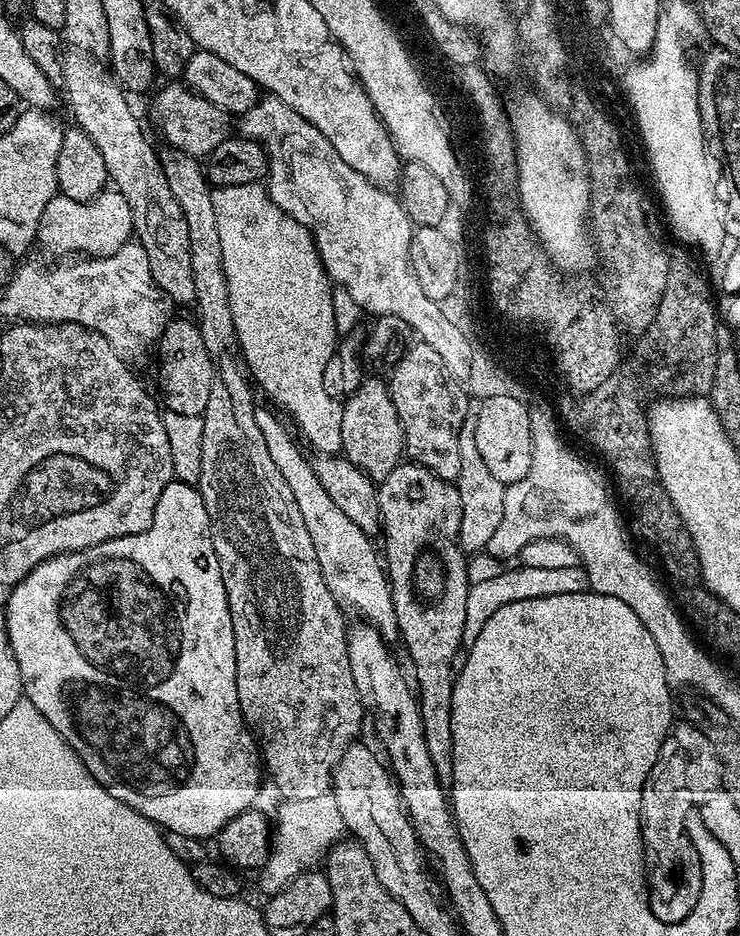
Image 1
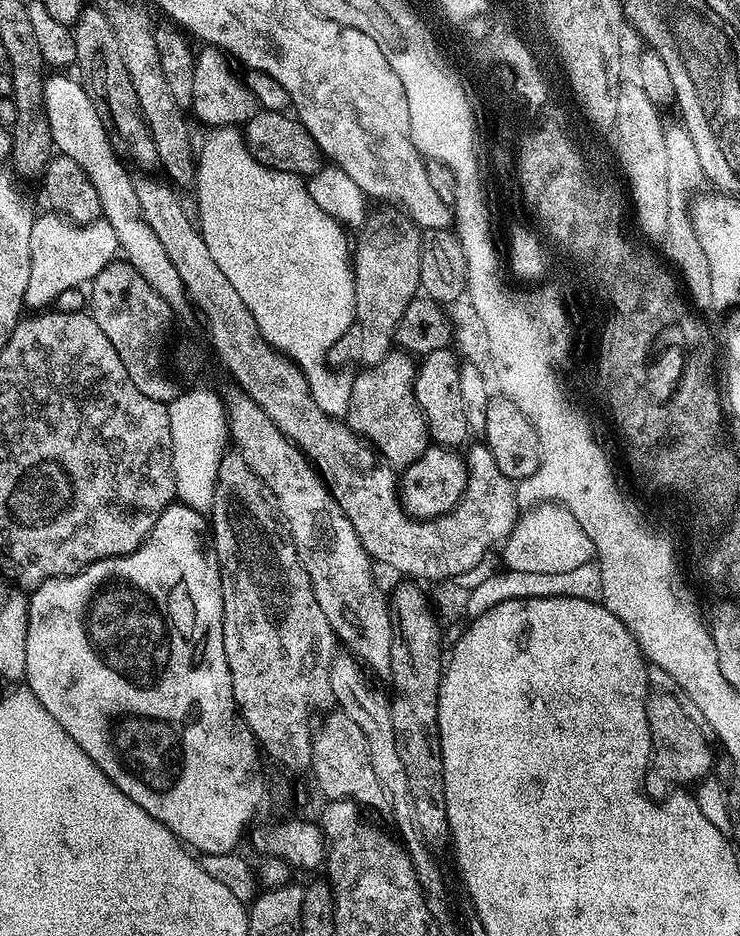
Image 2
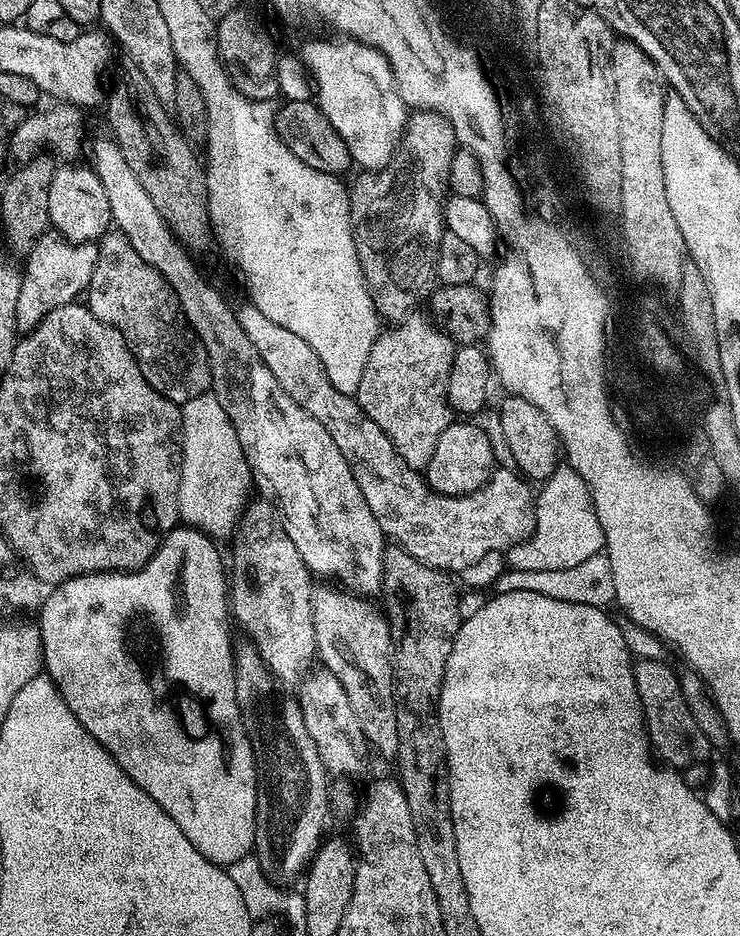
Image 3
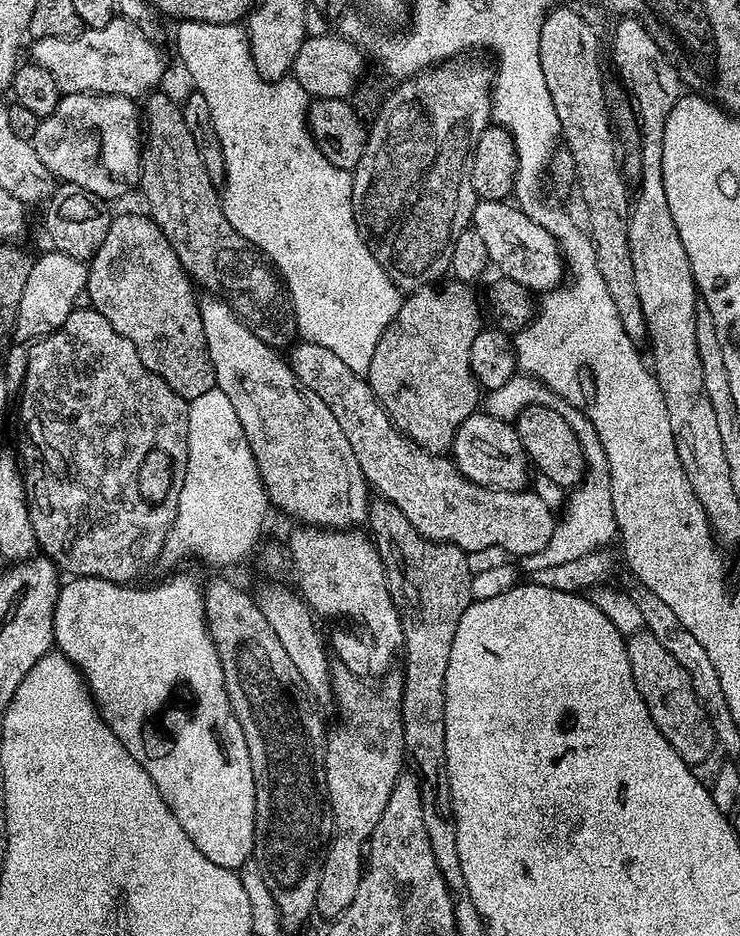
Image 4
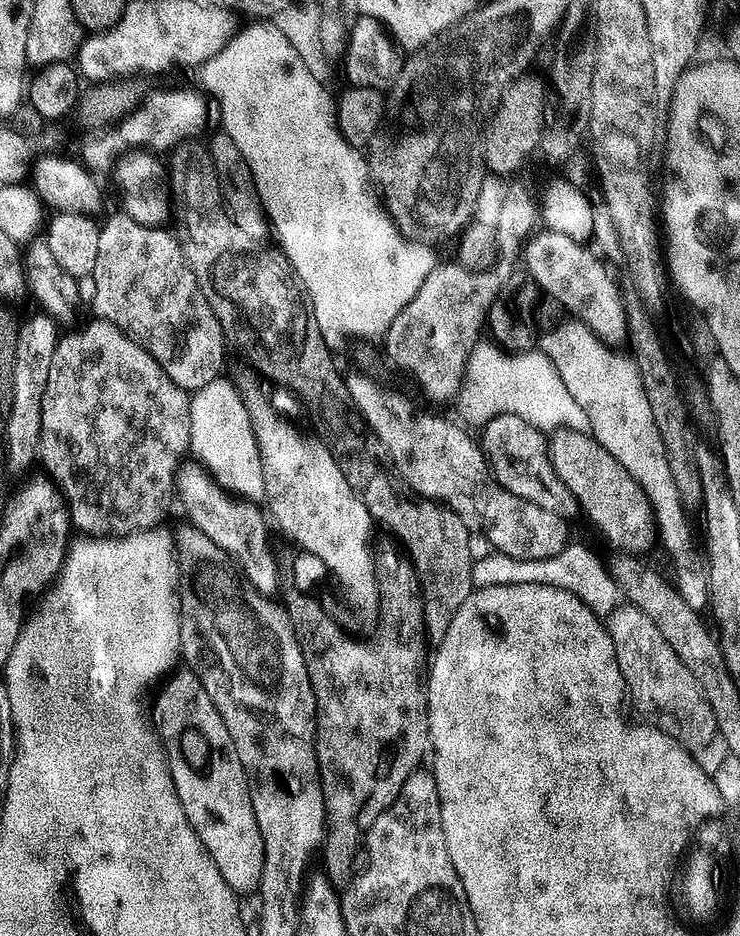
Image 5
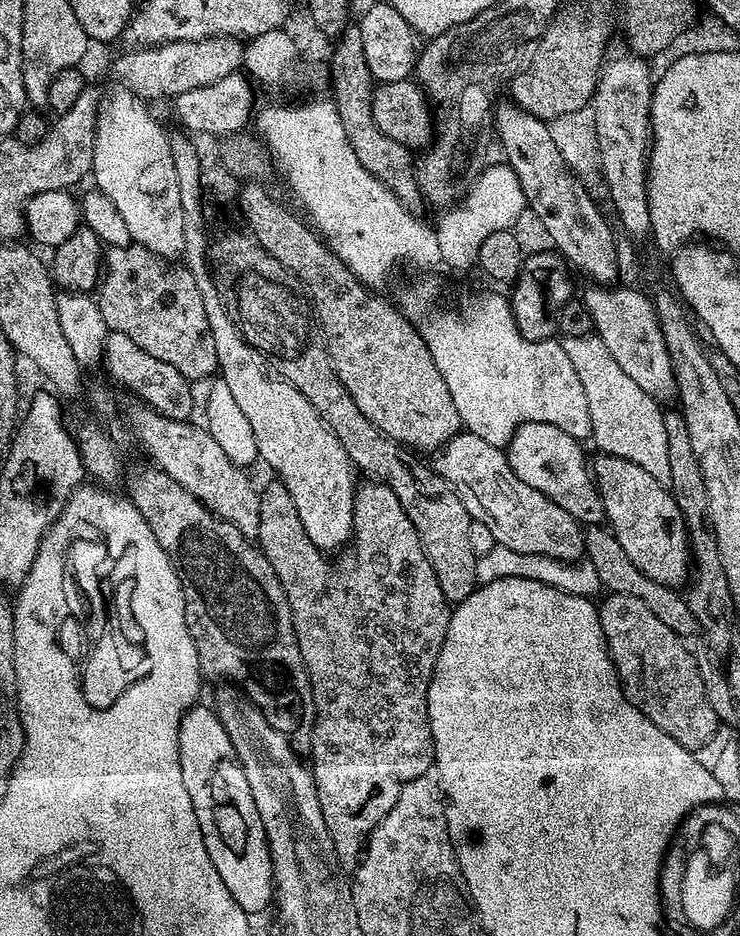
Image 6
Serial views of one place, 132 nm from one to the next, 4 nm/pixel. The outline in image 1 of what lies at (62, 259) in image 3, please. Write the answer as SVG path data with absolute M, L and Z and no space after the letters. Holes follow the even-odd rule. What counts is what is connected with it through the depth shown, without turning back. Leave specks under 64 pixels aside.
M105 190L86 202L59 194L52 196L50 202L46 202L46 210L42 210L36 231L39 247L44 247L52 256L60 256L56 258L72 258L77 254L88 258L112 256L133 236L132 211L118 190Z

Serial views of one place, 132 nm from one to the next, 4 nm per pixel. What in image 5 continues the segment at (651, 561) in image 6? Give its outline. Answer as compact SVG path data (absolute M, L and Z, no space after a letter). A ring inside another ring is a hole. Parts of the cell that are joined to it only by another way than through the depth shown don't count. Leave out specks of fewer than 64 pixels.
M560 428L553 431L547 437L548 457L554 466L554 474L558 474L560 481L574 494L574 498L580 503L580 512L588 515L588 520L616 547L616 550L623 550L628 554L644 554L651 544L654 544L654 537L657 535L656 522L652 514L652 508L640 484L630 478L626 466L622 466L597 442L595 436L586 433L578 433L576 430Z

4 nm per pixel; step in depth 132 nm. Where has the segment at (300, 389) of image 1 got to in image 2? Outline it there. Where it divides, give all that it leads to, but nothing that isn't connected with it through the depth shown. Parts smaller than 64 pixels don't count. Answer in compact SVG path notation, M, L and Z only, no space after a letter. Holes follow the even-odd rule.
M235 127L216 128L207 134L209 136L205 138L204 145L199 145L198 148L196 183L194 185L196 202L200 210L198 227L201 236L203 236L206 242L206 250L210 250L210 258L214 258L214 262L218 262L218 270L222 270L222 274L226 274L226 278L230 281L230 286L234 286L234 290L238 293L238 298L242 298L242 302L246 302L246 310L250 310L250 314L254 318L262 338L279 355L291 361L298 369L300 375L304 377L317 406L327 416L333 418L347 417L350 390L352 389L352 376L328 369L328 351L334 346L334 342L338 342L338 338L342 338L342 334L346 334L346 330L356 319L353 284L354 264L350 259L350 240L348 244L347 238L344 237L345 229L340 221L323 212L314 202L314 198L310 198L305 181L297 176L296 173L279 172L273 168L267 168L264 164L259 164L248 152L248 149L244 147L243 137Z

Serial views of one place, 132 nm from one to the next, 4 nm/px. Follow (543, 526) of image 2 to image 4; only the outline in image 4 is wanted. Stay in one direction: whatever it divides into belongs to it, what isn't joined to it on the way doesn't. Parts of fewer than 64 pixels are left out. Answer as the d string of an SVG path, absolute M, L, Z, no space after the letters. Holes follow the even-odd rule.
M585 477L567 495L564 509L559 515L550 542L536 554L521 557L525 573L557 566L603 549L617 535L617 520L614 518L612 482L596 482Z

